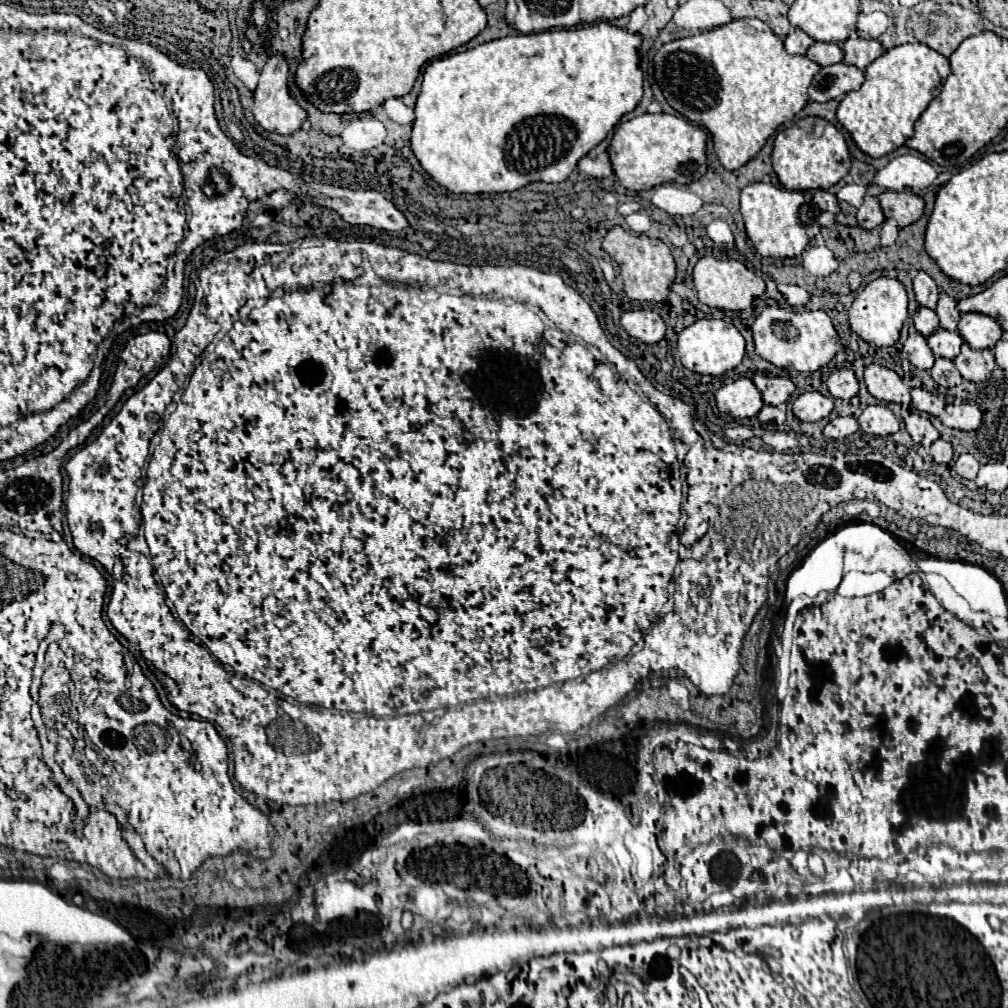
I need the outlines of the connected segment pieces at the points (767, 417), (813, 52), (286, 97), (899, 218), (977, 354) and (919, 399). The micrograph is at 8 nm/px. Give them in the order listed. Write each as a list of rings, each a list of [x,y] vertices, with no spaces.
[[[763,406],[761,412],[757,414],[759,422],[775,422],[783,424],[785,422],[785,410],[781,406]]]
[[[815,42],[807,54],[809,60],[813,60],[819,66],[831,66],[843,60],[843,50],[839,44],[825,44],[825,42]]]
[[[283,56],[269,58],[261,70],[259,84],[257,84],[257,90],[253,96],[253,116],[259,122],[259,126],[267,132],[277,132],[277,134],[285,134],[285,136],[297,132],[301,128],[301,124],[307,120],[307,112],[289,94],[287,74],[289,74],[289,64]]]
[[[887,190],[879,194],[877,200],[885,218],[893,218],[899,224],[899,228],[917,222],[925,208],[923,198],[913,192],[889,192]]]
[[[967,344],[961,346],[961,354],[953,362],[959,374],[969,382],[987,380],[995,368],[995,358],[991,350],[971,350]]]
[[[915,388],[915,390],[911,390],[911,404],[917,408],[917,410],[921,410],[921,412],[925,412],[925,414],[931,414],[931,416],[941,416],[941,412],[945,410],[945,404],[935,396],[935,394],[931,394],[931,392],[927,392],[927,390],[921,390],[921,388]]]

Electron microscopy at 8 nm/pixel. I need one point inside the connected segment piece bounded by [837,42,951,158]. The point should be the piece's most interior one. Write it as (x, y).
(899, 85)

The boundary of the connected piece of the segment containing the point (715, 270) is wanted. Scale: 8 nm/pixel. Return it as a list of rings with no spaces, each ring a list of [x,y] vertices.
[[[713,255],[703,256],[695,264],[693,284],[695,284],[695,290],[697,290],[701,304],[711,306],[711,308],[719,308],[719,310],[731,310],[731,312],[747,310],[753,304],[753,300],[765,292],[763,278],[759,278],[755,272],[747,270],[745,264],[741,264],[739,260],[729,260],[724,257],[717,259]]]

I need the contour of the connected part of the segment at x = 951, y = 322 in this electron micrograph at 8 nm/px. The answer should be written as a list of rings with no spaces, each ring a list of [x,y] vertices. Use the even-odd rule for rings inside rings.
[[[941,292],[939,296],[939,302],[937,302],[937,308],[935,308],[939,320],[941,320],[941,328],[949,330],[949,332],[955,332],[957,330],[957,324],[959,324],[959,310],[957,310],[957,304],[951,296],[947,296],[945,292]]]

